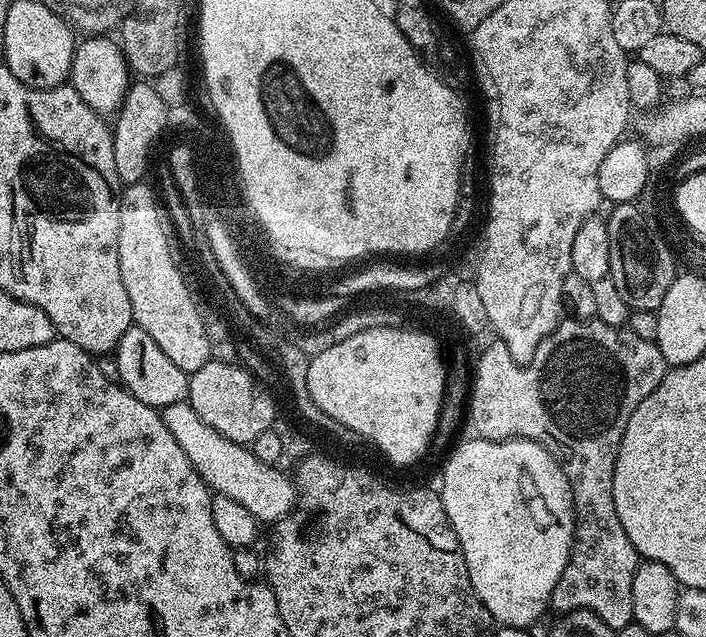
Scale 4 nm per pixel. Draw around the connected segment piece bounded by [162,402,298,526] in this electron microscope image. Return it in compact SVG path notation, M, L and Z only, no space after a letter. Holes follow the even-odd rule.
M174 402L162 410L166 430L174 434L174 442L186 450L186 458L200 473L205 484L215 495L234 498L241 506L246 506L250 514L254 514L257 521L264 526L275 525L277 520L287 516L296 506L298 499L296 486L291 475L288 476L275 464L258 462L254 458L251 447L230 442L230 438L222 438L214 426L206 426L198 414L187 402ZM268 524L268 525L267 525Z

